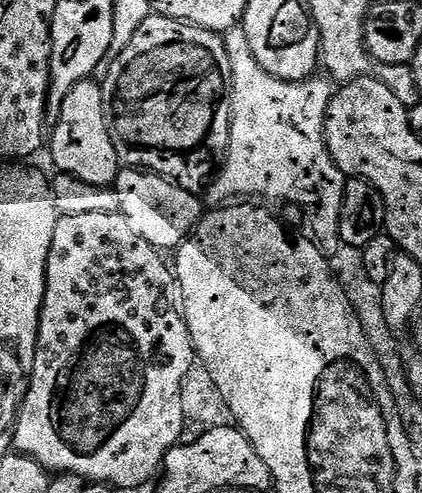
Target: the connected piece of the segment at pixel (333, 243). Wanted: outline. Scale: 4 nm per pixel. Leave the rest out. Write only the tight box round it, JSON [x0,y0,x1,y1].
[206,26,346,256]

